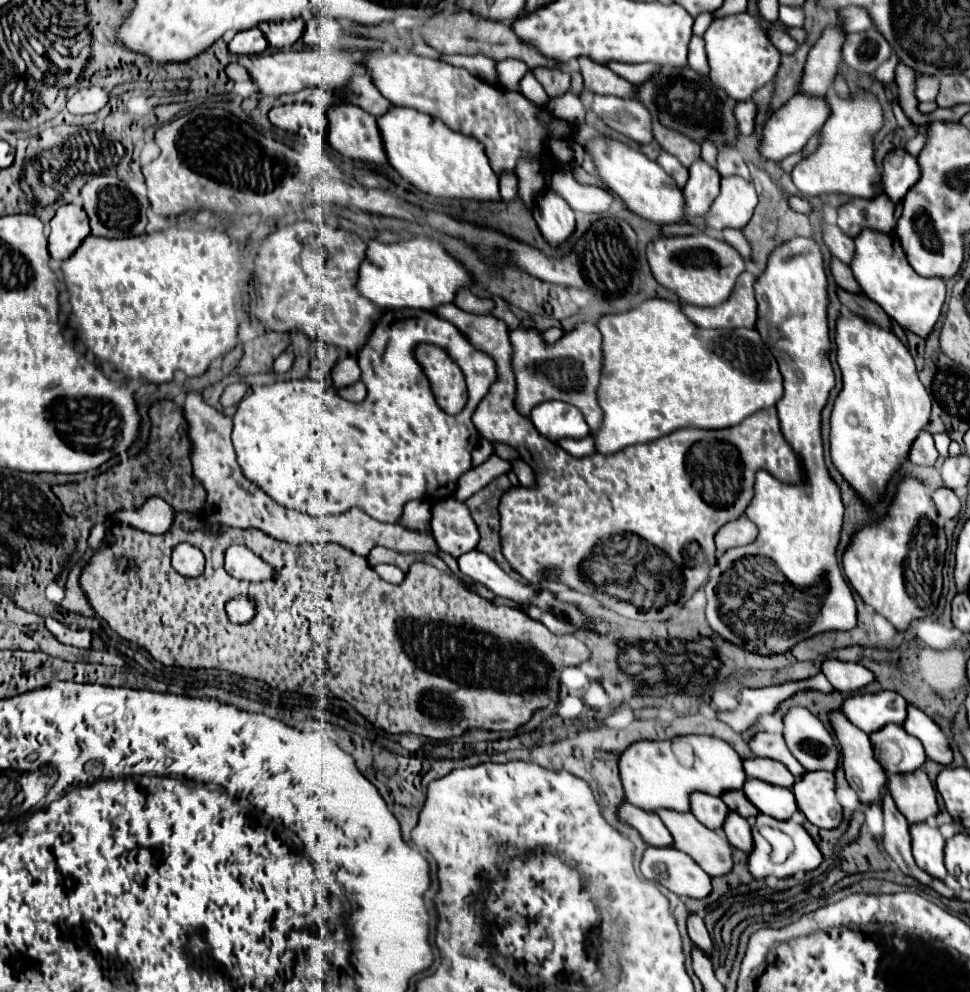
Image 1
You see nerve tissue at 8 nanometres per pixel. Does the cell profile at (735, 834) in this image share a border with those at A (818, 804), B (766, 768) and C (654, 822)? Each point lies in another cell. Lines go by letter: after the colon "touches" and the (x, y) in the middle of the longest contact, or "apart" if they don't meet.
A: apart
B: apart
C: apart

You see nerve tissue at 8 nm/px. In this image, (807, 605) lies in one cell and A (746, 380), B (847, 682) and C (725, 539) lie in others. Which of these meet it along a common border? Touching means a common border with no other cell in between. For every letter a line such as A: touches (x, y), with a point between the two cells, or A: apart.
A: touches (756, 319)
B: apart
C: touches (756, 535)

